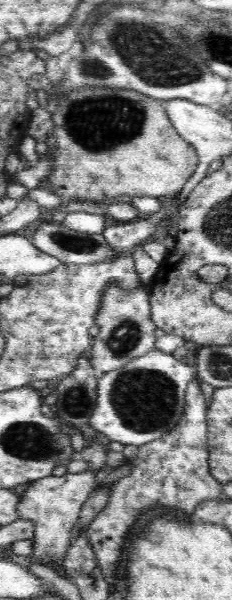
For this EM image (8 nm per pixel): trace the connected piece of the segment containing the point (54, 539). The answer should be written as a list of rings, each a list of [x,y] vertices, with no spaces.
[[[91,440],[85,444],[80,459],[88,463],[88,468],[81,473],[65,473],[53,475],[30,482],[30,486],[21,492],[20,502],[17,504],[17,517],[34,523],[35,529],[32,537],[33,547],[30,553],[35,561],[48,564],[49,561],[62,563],[65,554],[72,544],[73,527],[79,521],[79,513],[85,505],[88,495],[95,487],[95,475],[107,463],[109,448],[103,446],[99,440]]]

